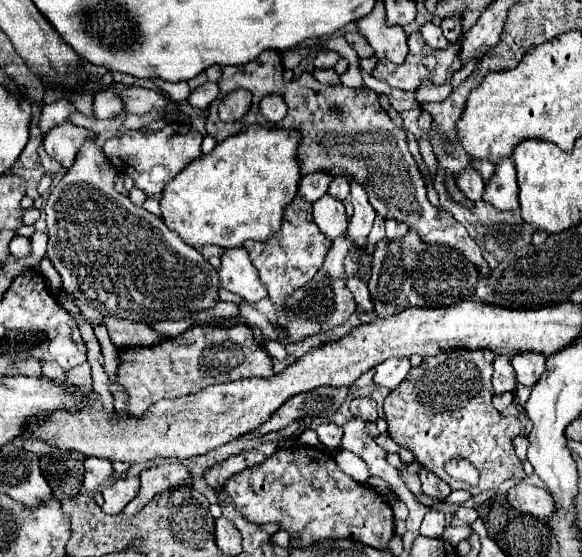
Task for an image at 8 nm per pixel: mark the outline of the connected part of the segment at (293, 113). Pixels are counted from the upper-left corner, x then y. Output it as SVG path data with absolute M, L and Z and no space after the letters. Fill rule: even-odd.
M262 52L256 60L246 62L242 66L224 66L222 76L218 80L220 96L210 104L208 118L206 118L206 132L216 142L226 140L230 134L242 132L242 128L250 124L264 124L264 116L258 110L258 104L264 96L278 94L284 98L288 106L286 118L278 124L282 128L292 128L300 132L300 148L296 160L300 164L300 174L306 176L310 172L328 172L330 176L346 176L348 180L356 180L366 192L368 202L382 218L394 218L404 222L410 230L416 230L420 238L428 244L444 244L460 250L474 262L482 276L490 274L486 260L482 258L480 248L470 238L468 230L456 222L448 212L438 206L432 206L426 198L426 184L424 176L420 174L408 144L406 144L406 130L398 128L388 112L380 106L376 92L370 88L348 88L344 84L326 86L320 84L312 74L304 72L302 76L286 82L282 78L282 58L280 52ZM236 88L250 88L254 96L252 110L238 122L222 122L218 118L218 104L220 100L236 90Z

